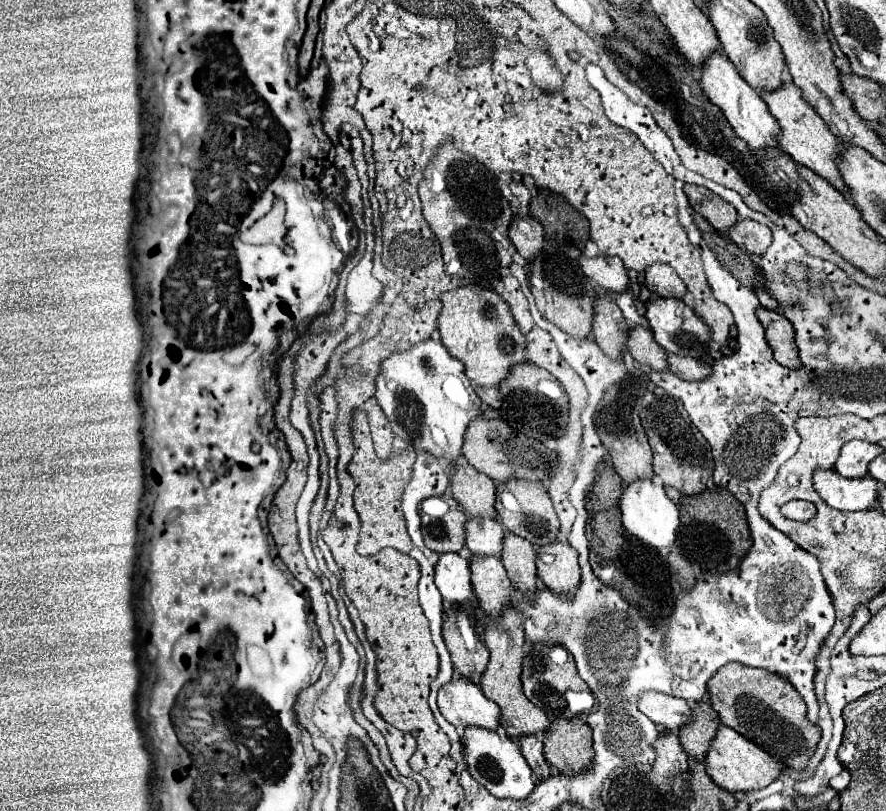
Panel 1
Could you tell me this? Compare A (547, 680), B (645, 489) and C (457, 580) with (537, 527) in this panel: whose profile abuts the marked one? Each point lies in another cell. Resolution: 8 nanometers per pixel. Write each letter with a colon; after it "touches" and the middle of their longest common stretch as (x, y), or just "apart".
A: apart
B: apart
C: apart

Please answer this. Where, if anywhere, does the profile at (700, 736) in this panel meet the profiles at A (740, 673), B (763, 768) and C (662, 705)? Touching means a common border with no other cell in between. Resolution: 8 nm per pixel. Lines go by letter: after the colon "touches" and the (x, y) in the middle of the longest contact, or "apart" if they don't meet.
A: touches (714, 710)
B: touches (711, 740)
C: touches (690, 717)

